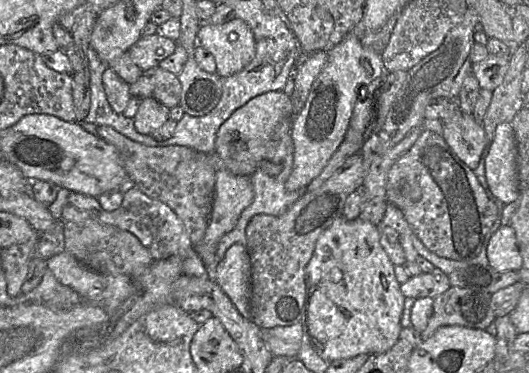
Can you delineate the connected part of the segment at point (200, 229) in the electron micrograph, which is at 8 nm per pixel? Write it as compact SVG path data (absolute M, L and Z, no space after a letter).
M98 126L96 135L116 148L130 185L136 186L148 197L165 203L174 211L196 250L205 235L214 198L216 171L203 155L209 153L197 152L184 146L146 146L110 126Z

